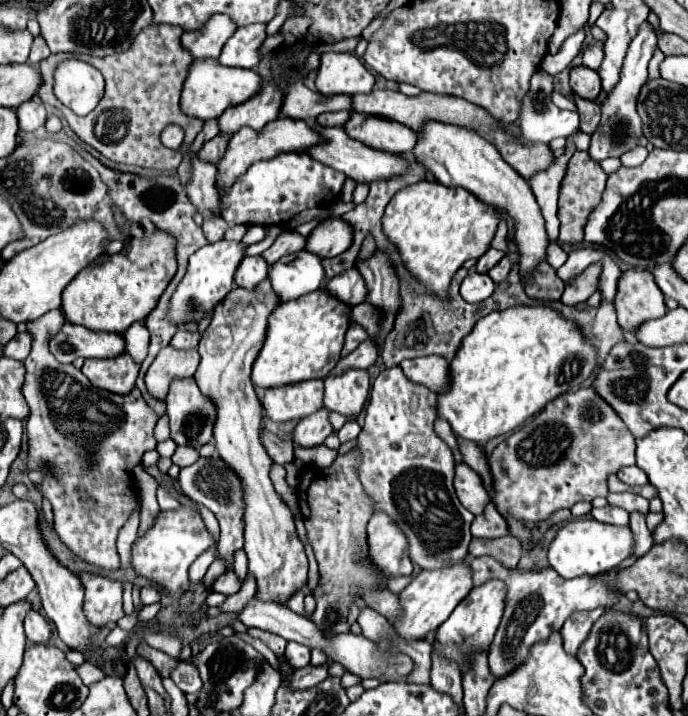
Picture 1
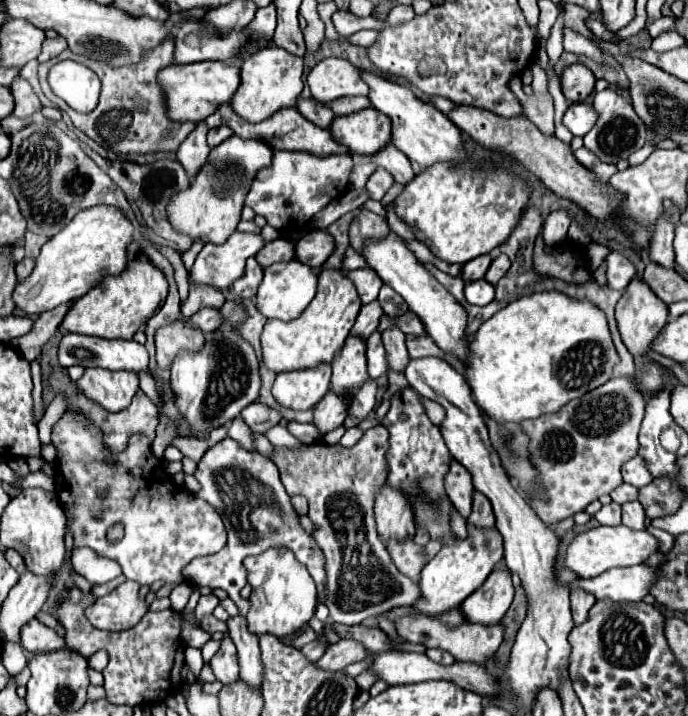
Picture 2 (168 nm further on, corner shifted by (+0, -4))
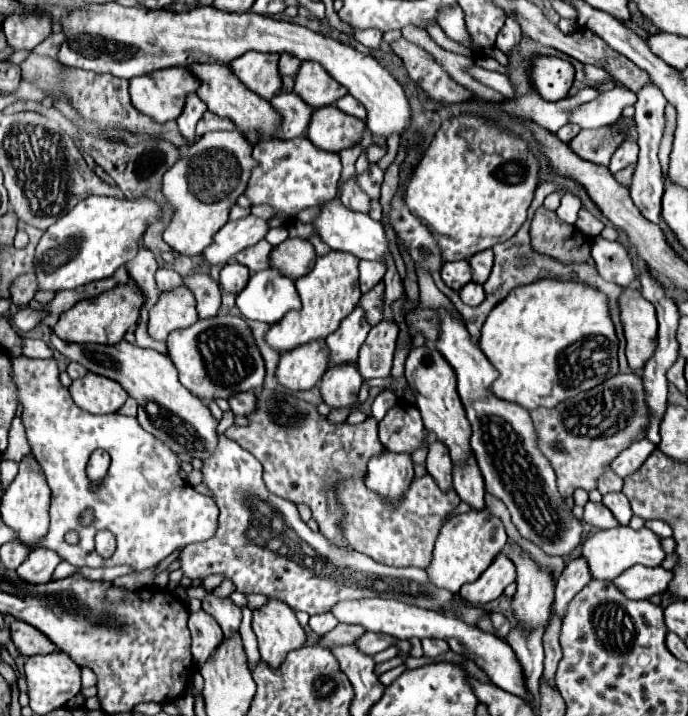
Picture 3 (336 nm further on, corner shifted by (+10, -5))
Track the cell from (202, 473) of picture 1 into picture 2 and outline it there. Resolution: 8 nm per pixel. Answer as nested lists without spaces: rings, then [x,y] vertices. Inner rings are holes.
[[[225,438],[205,452],[205,456],[197,464],[195,478],[201,484],[201,490],[197,492],[197,496],[209,502],[217,512],[221,512],[221,518],[229,532],[229,540],[221,552],[213,556],[195,558],[189,566],[185,566],[183,576],[187,582],[191,580],[191,584],[197,588],[199,586],[223,588],[239,608],[240,615],[246,616],[251,604],[248,599],[240,596],[241,588],[247,584],[243,558],[261,554],[263,550],[271,546],[285,546],[295,552],[301,564],[307,566],[309,574],[313,576],[317,584],[319,602],[323,602],[325,598],[323,552],[317,548],[313,538],[301,530],[297,512],[293,510],[289,502],[289,494],[285,492],[279,480],[279,470],[269,458],[261,456],[259,452],[247,452],[235,440]]]

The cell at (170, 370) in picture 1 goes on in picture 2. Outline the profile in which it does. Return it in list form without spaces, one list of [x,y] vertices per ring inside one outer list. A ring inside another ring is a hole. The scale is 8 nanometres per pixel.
[[[175,322],[173,326],[159,328],[155,334],[155,346],[157,346],[157,366],[159,370],[169,370],[175,356],[183,350],[195,352],[201,350],[205,338],[199,330],[187,330],[183,322]]]

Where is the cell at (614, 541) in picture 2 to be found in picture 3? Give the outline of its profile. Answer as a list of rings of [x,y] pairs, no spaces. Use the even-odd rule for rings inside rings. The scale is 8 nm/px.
[[[615,527],[607,531],[597,531],[583,543],[581,555],[589,561],[591,577],[595,579],[609,579],[613,581],[621,571],[627,571],[629,567],[641,563],[645,567],[657,567],[665,559],[665,551],[661,547],[661,537],[649,531],[647,527],[643,529],[631,529],[631,527]]]

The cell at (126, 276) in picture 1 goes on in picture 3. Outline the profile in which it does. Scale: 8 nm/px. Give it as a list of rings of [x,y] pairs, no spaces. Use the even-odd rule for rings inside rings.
[[[127,283],[125,287],[119,285],[113,291],[101,293],[93,299],[83,299],[77,305],[73,305],[69,311],[61,313],[59,321],[53,327],[53,333],[67,343],[71,341],[71,343],[113,345],[113,343],[119,343],[127,333],[127,329],[131,329],[137,323],[141,305],[143,305],[143,297],[135,283]]]

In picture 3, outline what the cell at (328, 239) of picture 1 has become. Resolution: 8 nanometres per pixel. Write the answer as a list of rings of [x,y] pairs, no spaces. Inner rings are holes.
[[[287,239],[281,245],[273,247],[271,267],[281,271],[281,275],[289,275],[289,279],[297,281],[303,277],[315,261],[315,251],[305,239]]]

